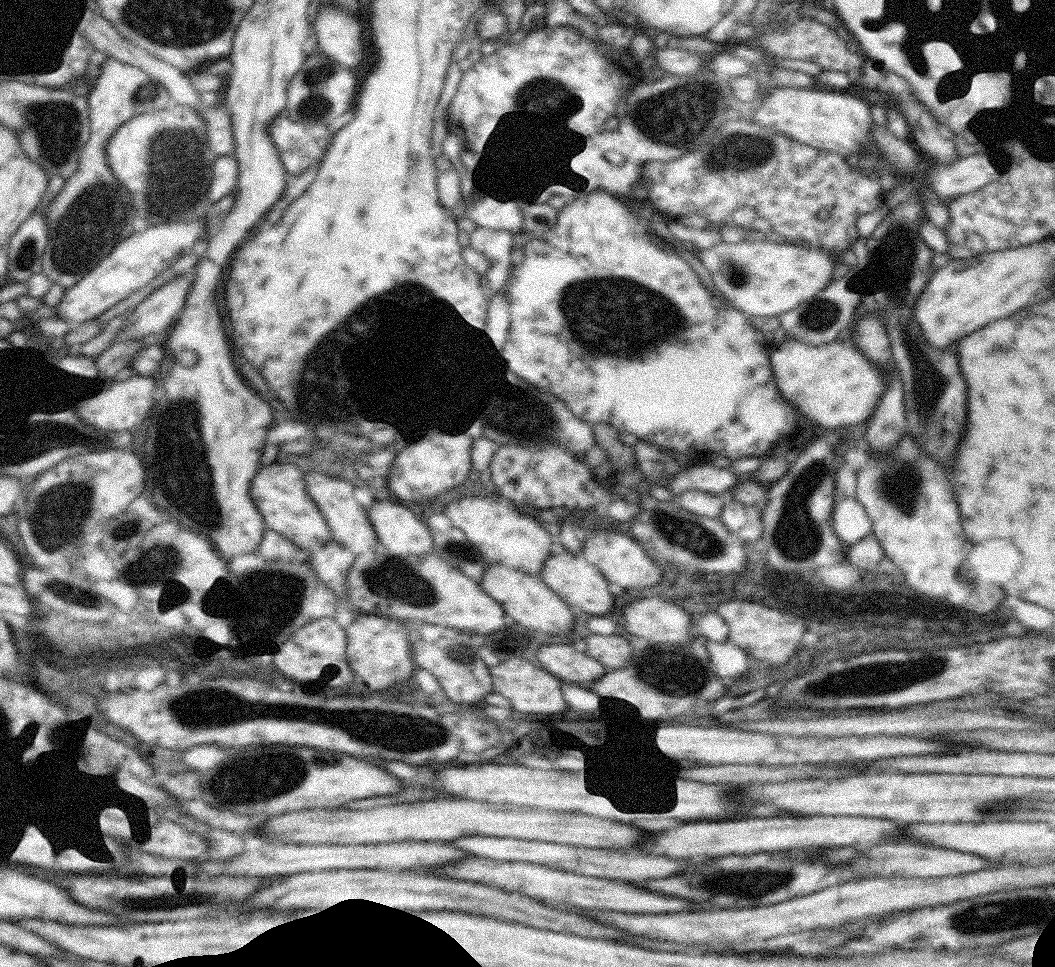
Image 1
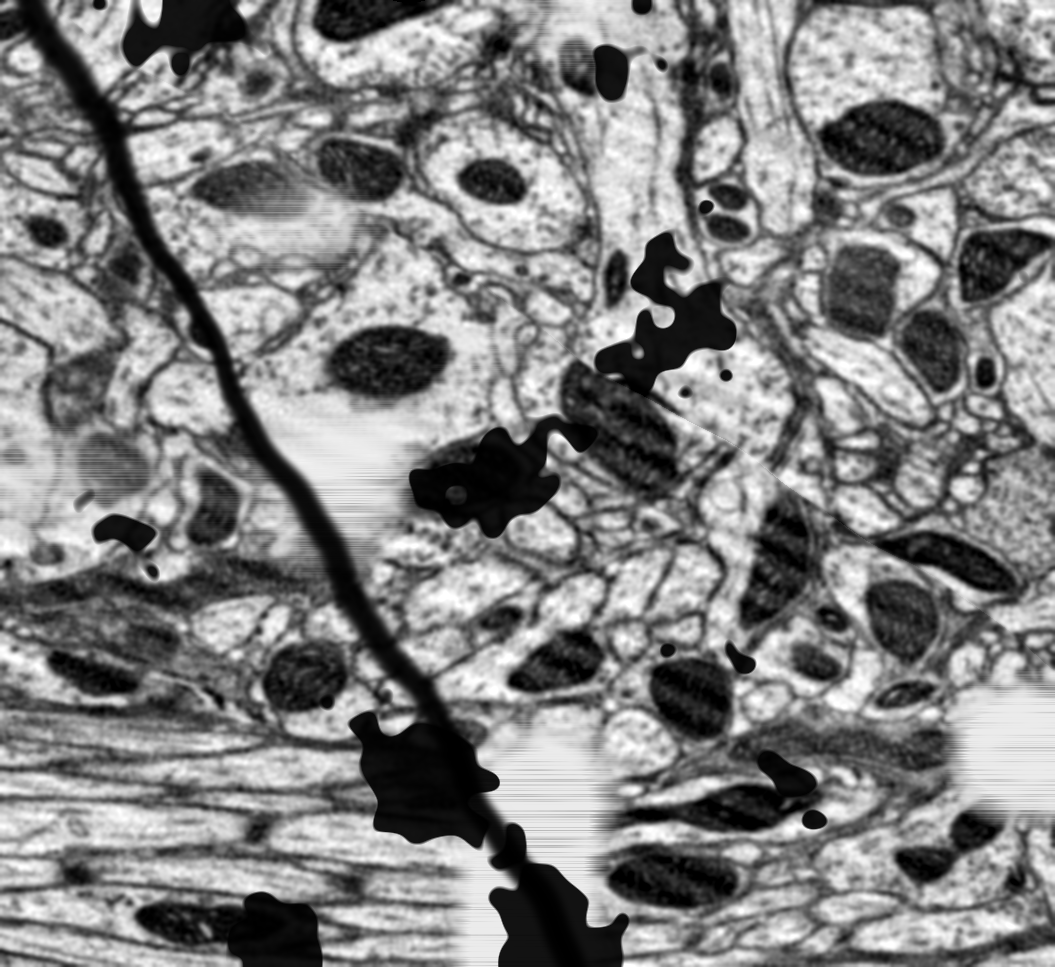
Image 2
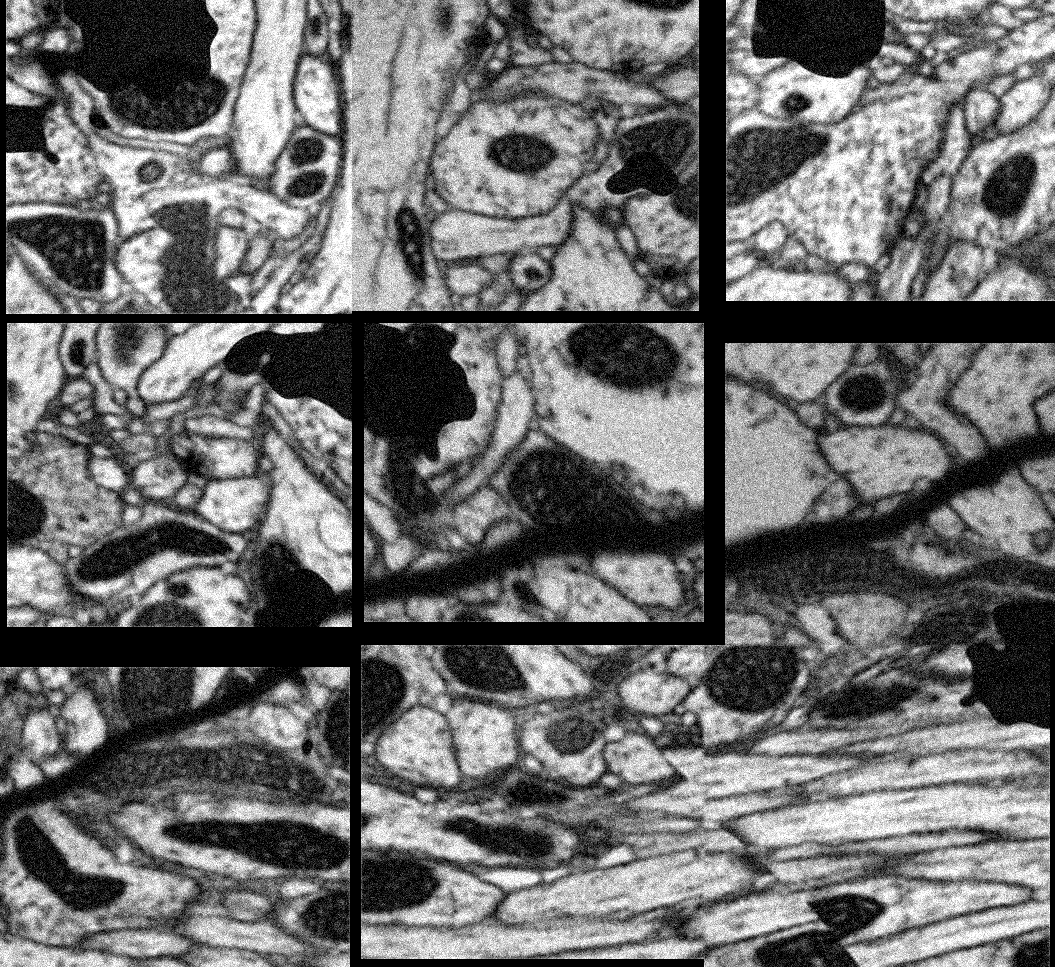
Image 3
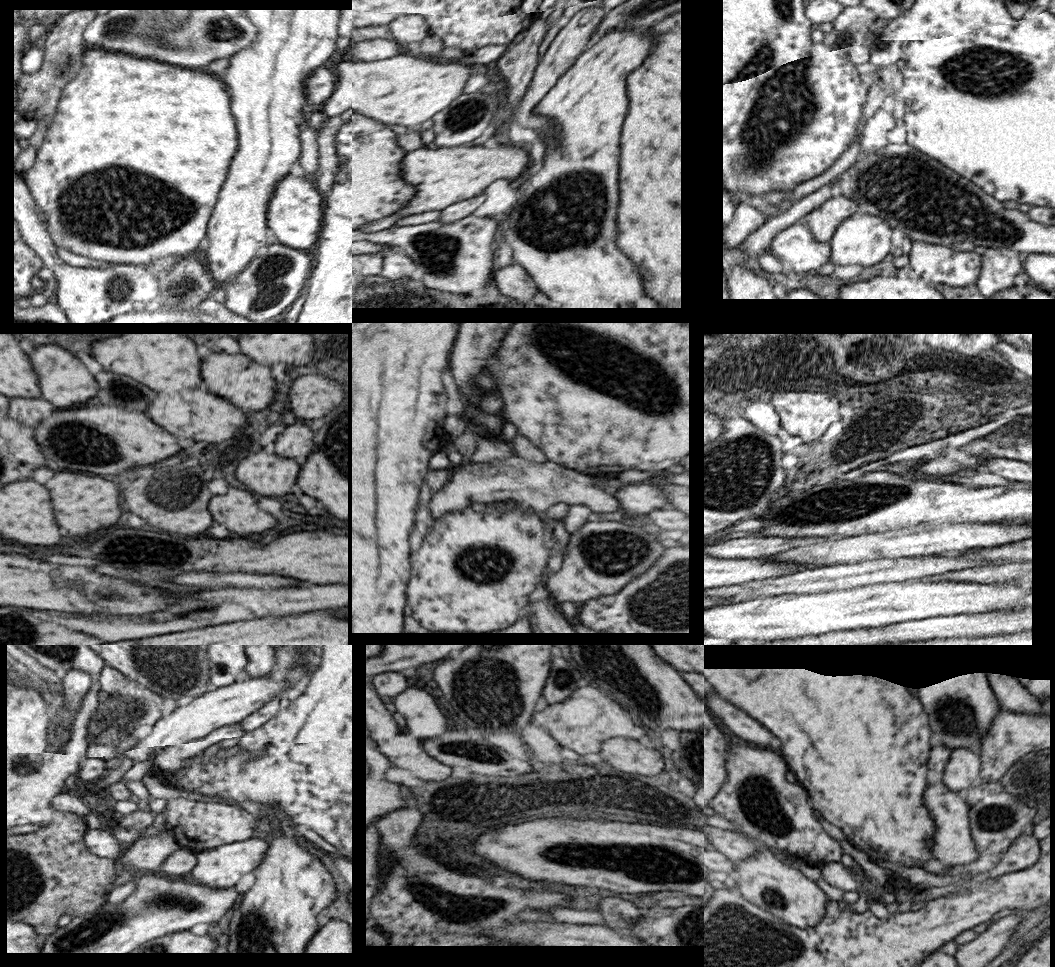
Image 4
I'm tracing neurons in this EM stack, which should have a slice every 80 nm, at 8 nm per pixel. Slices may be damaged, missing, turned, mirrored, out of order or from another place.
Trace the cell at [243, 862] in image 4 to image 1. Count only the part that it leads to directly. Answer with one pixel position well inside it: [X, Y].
[123, 405]

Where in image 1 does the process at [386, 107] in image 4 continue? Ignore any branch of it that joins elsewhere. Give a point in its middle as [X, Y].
[763, 279]

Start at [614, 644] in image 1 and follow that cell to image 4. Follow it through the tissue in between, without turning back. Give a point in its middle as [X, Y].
[297, 439]

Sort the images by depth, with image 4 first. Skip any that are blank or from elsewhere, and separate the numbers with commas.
4, 3, 2, 1

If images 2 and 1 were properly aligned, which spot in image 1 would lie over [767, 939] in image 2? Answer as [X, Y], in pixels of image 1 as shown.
[170, 848]

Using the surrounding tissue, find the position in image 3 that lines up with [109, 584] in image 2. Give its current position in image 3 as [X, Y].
[993, 572]

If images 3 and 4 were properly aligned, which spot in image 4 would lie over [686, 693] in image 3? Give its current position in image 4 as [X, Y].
[301, 475]

